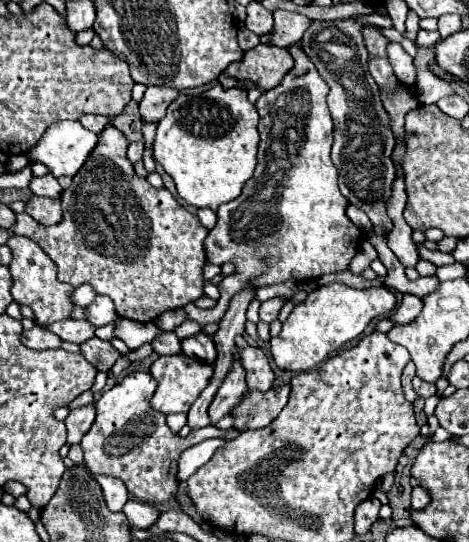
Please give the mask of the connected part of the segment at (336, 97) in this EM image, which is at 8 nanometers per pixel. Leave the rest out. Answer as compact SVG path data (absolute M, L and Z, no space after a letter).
M313 21L301 39L301 47L321 77L329 83L329 111L335 123L335 143L331 159L339 169L339 189L343 197L367 213L375 229L393 229L385 213L385 185L395 179L391 151L395 147L389 131L389 117L379 97L379 87L369 75L367 49L361 37L363 25L357 21Z

